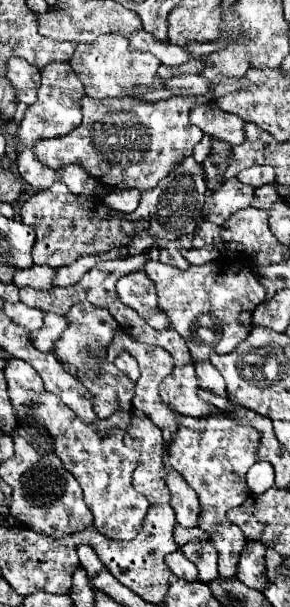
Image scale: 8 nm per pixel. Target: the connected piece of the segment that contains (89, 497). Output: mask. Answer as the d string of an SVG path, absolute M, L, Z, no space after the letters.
M49 391L41 393L41 405L35 405L31 413L53 435L57 457L81 485L83 501L93 513L95 529L107 535L107 539L133 539L143 525L143 515L147 515L149 503L131 487L131 475L139 463L139 451L123 443L123 431L113 431L111 439L99 439L91 425L85 425L57 395Z

